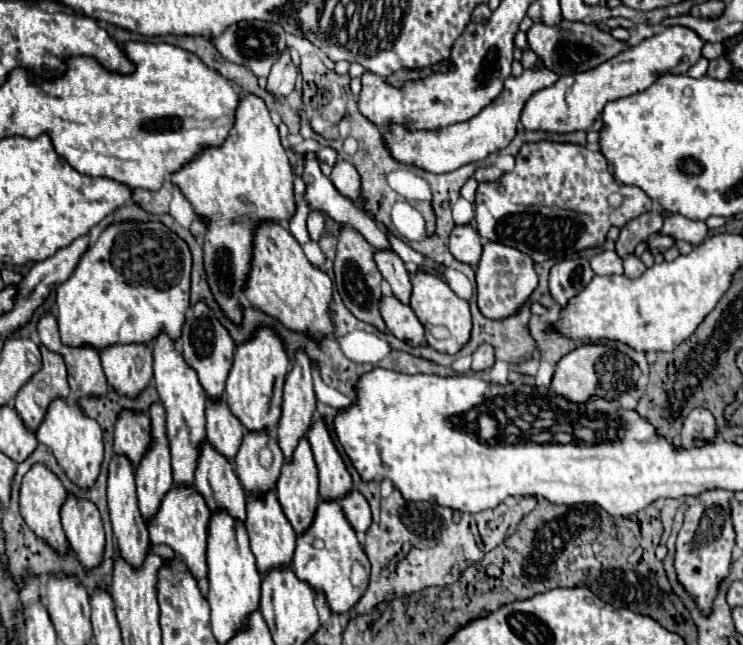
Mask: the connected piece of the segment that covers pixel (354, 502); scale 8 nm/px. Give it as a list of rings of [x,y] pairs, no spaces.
[[[350,490],[342,500],[340,500],[344,514],[348,518],[348,522],[352,524],[352,528],[356,532],[366,532],[368,526],[372,524],[372,514],[370,514],[370,506],[368,500],[358,492],[358,490]]]

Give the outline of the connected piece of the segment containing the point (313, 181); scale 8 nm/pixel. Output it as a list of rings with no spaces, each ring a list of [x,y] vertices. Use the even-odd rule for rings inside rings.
[[[314,158],[306,160],[306,168],[304,168],[304,184],[306,184],[306,192],[302,196],[300,202],[296,202],[296,212],[292,214],[290,218],[290,224],[288,224],[288,230],[290,234],[300,242],[300,244],[306,244],[310,242],[310,236],[308,236],[308,230],[306,230],[306,216],[310,214],[310,210],[320,210],[322,214],[326,214],[328,218],[340,222],[340,224],[350,224],[352,228],[356,228],[366,240],[368,244],[372,244],[374,248],[382,250],[382,248],[388,248],[388,240],[386,240],[386,234],[378,228],[378,224],[360,208],[356,206],[350,198],[342,196],[338,190],[334,190],[334,184],[330,182],[330,178],[326,178],[318,166],[318,162]]]

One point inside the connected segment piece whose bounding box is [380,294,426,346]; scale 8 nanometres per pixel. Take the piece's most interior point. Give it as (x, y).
(400, 319)

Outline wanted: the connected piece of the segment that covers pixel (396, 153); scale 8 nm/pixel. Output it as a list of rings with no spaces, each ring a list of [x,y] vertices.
[[[538,60],[532,70],[524,68],[524,72],[520,76],[510,76],[504,82],[502,94],[490,106],[486,106],[478,116],[470,118],[468,122],[454,124],[454,126],[448,126],[444,130],[438,130],[438,132],[424,132],[424,130],[410,132],[404,126],[392,124],[390,128],[382,130],[384,140],[386,140],[392,156],[398,162],[414,164],[414,166],[420,166],[420,168],[430,170],[434,174],[452,172],[452,170],[456,170],[468,162],[484,160],[490,152],[506,148],[516,134],[516,126],[520,122],[520,114],[522,114],[528,98],[534,92],[552,86],[558,78],[560,76],[554,70],[550,70],[542,60]]]

